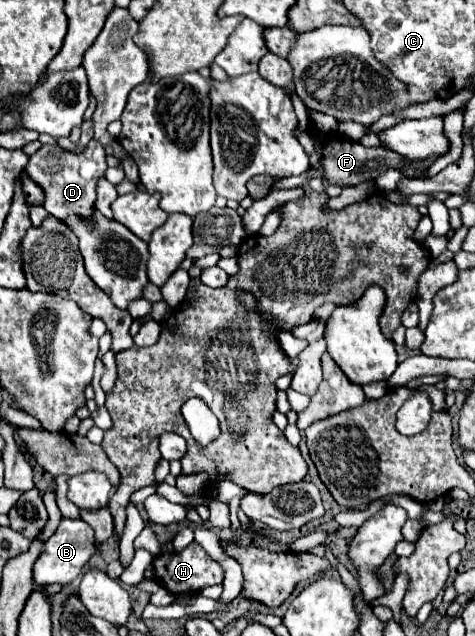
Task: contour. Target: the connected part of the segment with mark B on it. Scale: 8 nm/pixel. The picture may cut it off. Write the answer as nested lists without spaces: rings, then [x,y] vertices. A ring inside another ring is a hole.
[[[62,517],[60,527],[56,533],[46,541],[40,557],[34,563],[34,581],[40,585],[50,585],[50,583],[72,583],[84,569],[84,565],[90,561],[90,557],[96,553],[96,539],[94,539],[94,529],[80,521],[80,519],[66,519]]]

